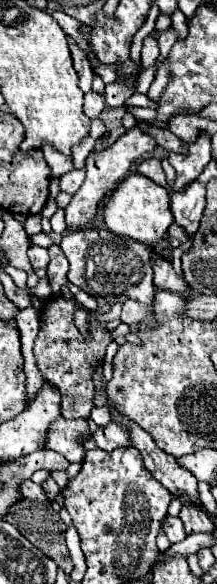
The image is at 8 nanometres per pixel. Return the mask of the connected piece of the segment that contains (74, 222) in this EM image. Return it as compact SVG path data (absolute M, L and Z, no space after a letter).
M134 126L132 130L128 130L124 136L120 136L114 146L110 148L104 148L100 152L92 152L86 160L86 180L82 184L82 188L74 194L72 202L66 206L66 222L68 222L68 228L86 228L88 222L96 216L96 210L98 210L98 204L102 202L102 198L106 194L110 194L118 182L122 182L126 178L126 172L130 170L130 166L146 156L148 152L152 152L156 148L156 140L146 134L140 126Z

